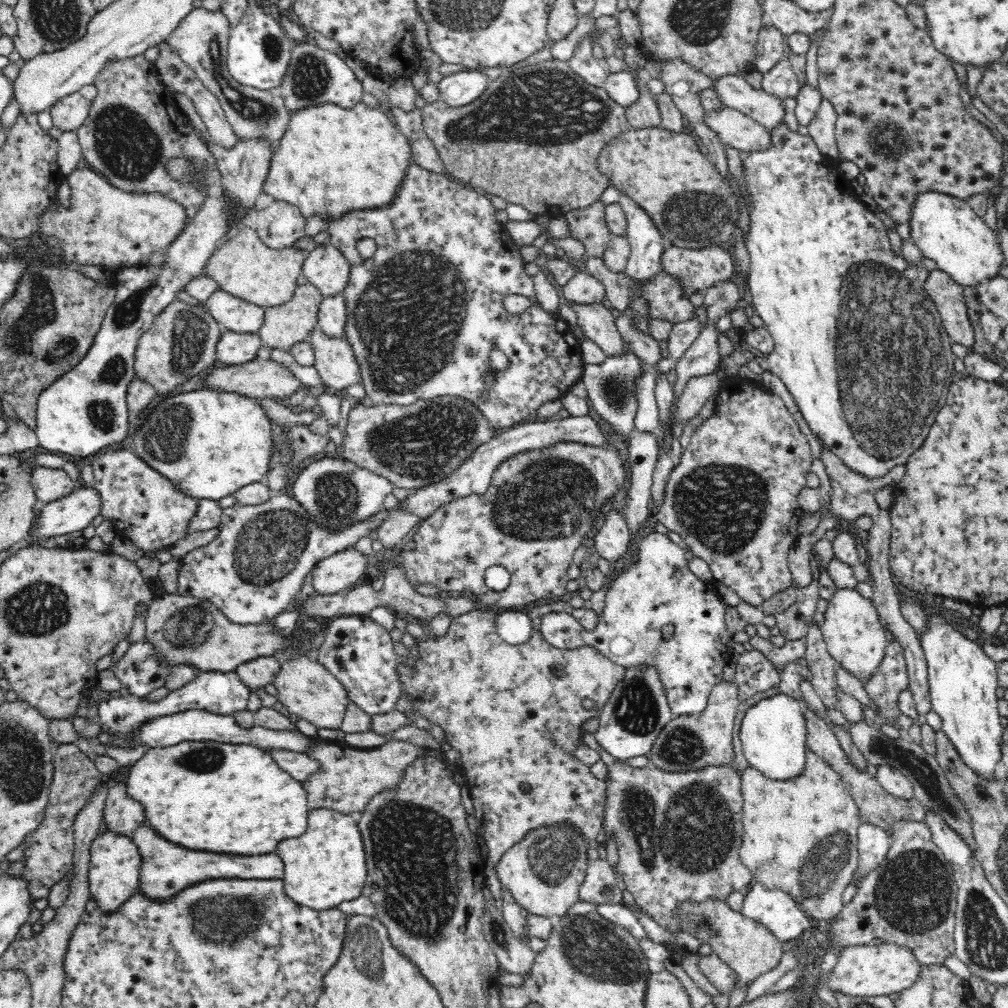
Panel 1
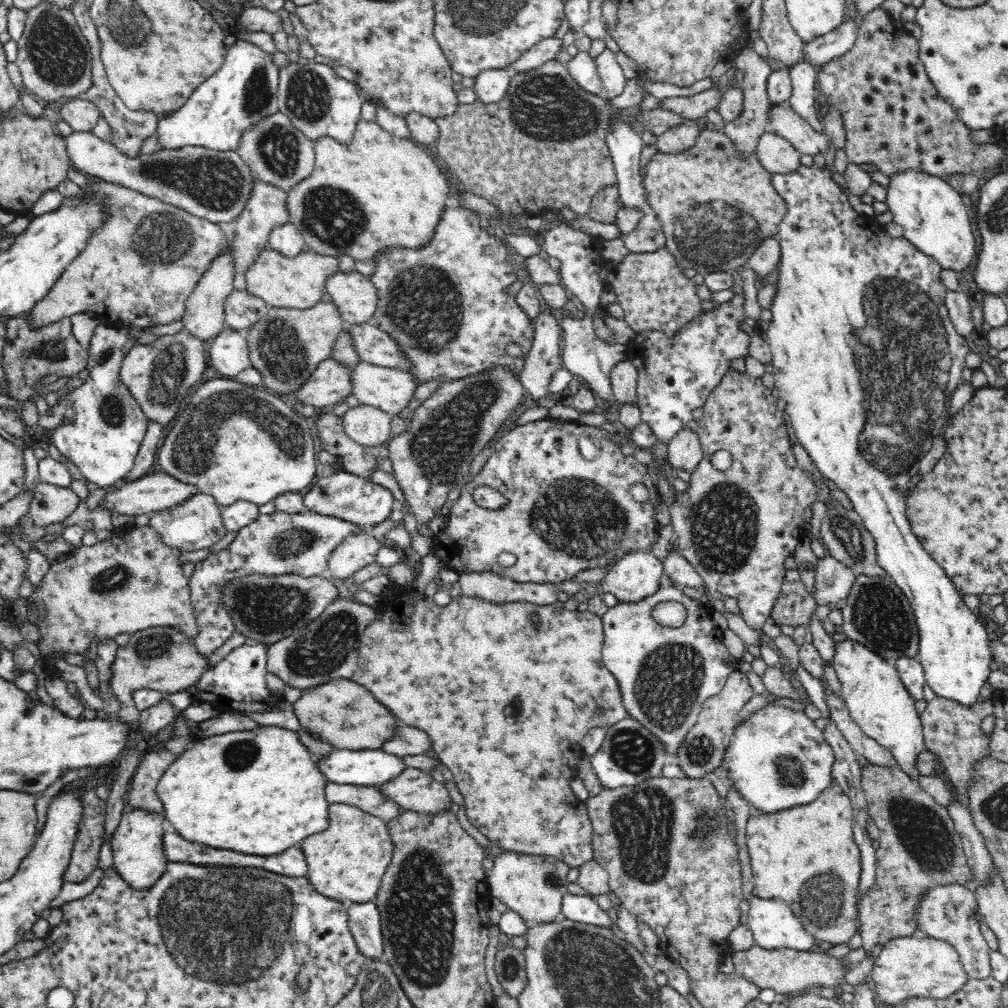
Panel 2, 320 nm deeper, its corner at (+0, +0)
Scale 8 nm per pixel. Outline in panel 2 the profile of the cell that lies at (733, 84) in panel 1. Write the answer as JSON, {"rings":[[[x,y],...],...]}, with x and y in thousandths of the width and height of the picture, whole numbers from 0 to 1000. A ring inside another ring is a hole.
{"rings":[[[782,100],[764,109],[762,124],[765,131],[782,139],[795,154],[813,154],[813,147],[817,147],[817,153],[822,151],[822,143],[815,131],[812,132],[800,118],[796,118]]]}

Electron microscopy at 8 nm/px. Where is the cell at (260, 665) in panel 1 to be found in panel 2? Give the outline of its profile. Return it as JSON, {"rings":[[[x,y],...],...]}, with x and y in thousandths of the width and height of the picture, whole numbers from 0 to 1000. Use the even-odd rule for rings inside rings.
{"rings":[[[334,590],[320,609],[309,619],[301,624],[293,625],[265,642],[265,667],[273,669],[286,683],[299,685],[308,685],[310,682],[325,679],[329,675],[348,674],[356,663],[356,646],[360,644],[362,624],[373,613],[374,609],[369,602]]]}

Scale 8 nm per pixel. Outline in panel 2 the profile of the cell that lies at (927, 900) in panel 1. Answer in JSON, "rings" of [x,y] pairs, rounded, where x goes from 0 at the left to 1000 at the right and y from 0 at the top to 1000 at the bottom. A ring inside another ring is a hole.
{"rings":[[[950,876],[926,881],[912,895],[908,913],[912,915],[910,921],[915,925],[919,925],[922,930],[938,933],[950,943],[962,971],[974,972],[983,968],[983,943],[972,922],[974,913],[970,909],[970,896],[966,885]]]}

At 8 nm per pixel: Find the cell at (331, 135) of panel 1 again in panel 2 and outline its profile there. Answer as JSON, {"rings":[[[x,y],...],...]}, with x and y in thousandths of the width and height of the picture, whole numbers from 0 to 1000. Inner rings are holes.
{"rings":[[[357,118],[354,124],[351,139],[345,145],[338,145],[329,137],[313,142],[313,166],[286,191],[286,211],[303,242],[313,251],[333,256],[343,253],[353,260],[373,262],[377,253],[389,247],[413,248],[423,244],[438,218],[447,188],[429,154],[410,140],[388,135],[375,122]]]}

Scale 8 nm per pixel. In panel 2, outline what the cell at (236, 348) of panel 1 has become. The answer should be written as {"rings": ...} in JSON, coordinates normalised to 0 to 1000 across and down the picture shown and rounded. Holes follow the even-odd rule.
{"rings":[[[223,325],[210,337],[207,350],[209,362],[222,374],[249,364],[243,329]]]}

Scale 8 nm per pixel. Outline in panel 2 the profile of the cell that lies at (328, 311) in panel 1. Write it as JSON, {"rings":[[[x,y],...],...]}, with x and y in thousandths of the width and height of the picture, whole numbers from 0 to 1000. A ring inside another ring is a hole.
{"rings":[[[363,320],[344,323],[343,328],[348,328],[359,358],[383,365],[407,365],[408,359],[399,350],[395,338],[379,326]]]}

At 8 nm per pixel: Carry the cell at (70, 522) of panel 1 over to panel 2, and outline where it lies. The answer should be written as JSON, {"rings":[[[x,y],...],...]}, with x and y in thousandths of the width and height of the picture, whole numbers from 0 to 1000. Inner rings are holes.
{"rings":[[[155,465],[150,471],[142,472],[133,478],[119,479],[111,485],[107,485],[102,495],[102,502],[108,506],[115,506],[119,510],[151,510],[159,507],[166,507],[184,496],[189,495],[189,492],[197,488],[197,484],[191,480],[185,480],[177,476],[174,472],[169,472],[166,468]]]}

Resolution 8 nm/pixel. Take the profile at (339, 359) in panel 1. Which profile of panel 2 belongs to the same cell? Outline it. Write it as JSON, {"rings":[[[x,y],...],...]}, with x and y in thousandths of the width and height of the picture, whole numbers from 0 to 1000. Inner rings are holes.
{"rings":[[[357,358],[350,363],[349,391],[355,395],[358,402],[370,403],[387,413],[398,413],[401,406],[405,404],[412,394],[412,389],[419,379],[414,377],[407,367],[403,365],[383,365],[380,363],[371,363],[370,361]]]}

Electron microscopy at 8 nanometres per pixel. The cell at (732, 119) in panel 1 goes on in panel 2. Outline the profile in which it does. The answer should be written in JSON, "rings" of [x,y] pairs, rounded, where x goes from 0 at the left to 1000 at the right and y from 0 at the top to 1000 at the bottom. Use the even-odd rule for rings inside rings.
{"rings":[[[764,129],[755,135],[749,151],[760,169],[770,173],[782,173],[792,169],[795,153],[782,139]]]}

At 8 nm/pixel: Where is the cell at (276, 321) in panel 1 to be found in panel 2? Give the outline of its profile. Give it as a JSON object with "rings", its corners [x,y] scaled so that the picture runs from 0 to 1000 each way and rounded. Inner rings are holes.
{"rings":[[[317,299],[302,308],[267,305],[265,313],[243,328],[248,361],[258,369],[260,385],[275,393],[292,391],[309,374],[315,361],[329,354],[333,337],[343,324],[330,300]]]}

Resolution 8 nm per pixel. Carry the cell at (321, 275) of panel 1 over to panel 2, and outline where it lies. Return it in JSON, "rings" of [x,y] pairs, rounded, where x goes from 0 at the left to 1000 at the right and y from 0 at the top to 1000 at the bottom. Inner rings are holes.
{"rings":[[[337,269],[335,273],[327,274],[323,284],[343,323],[363,321],[372,313],[376,301],[375,287],[366,275],[355,269]]]}

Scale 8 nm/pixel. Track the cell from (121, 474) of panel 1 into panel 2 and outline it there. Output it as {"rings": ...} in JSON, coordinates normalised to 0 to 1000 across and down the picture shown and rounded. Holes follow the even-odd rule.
{"rings":[[[196,489],[189,495],[167,505],[149,510],[148,521],[160,532],[167,543],[179,545],[184,548],[208,545],[222,534],[226,528],[223,523],[219,502],[211,492]]]}

